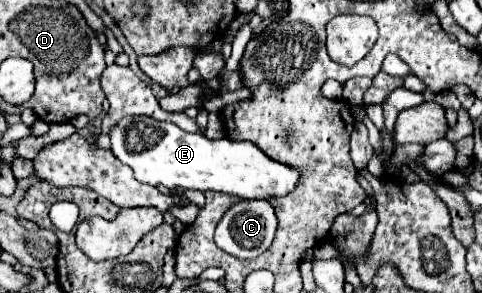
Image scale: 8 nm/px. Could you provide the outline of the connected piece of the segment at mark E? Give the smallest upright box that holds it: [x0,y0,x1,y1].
[109,118,299,200]

